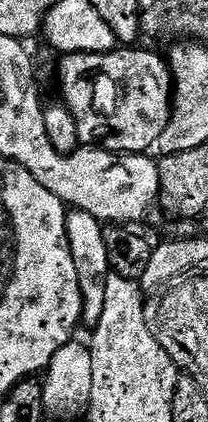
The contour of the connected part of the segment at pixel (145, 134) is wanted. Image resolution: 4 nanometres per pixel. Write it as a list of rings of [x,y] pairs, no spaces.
[[[118,46],[110,52],[68,53],[60,60],[61,99],[76,118],[83,145],[116,153],[145,153],[161,141],[172,107],[172,77],[163,57],[145,52],[142,46]]]

